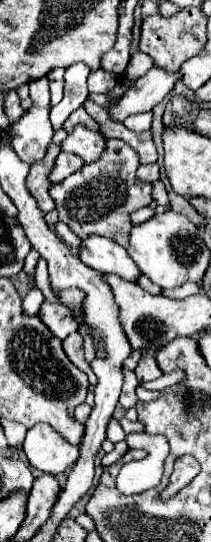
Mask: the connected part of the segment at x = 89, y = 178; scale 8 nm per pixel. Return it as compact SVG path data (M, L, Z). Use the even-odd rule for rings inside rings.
M108 139L106 149L98 161L84 165L62 183L50 187L50 195L56 201L60 221L66 223L80 239L86 239L90 235L102 235L122 247L128 247L132 229L130 213L150 205L152 201L152 185L146 185L136 177L138 165L138 155L132 147L128 147L120 139Z

